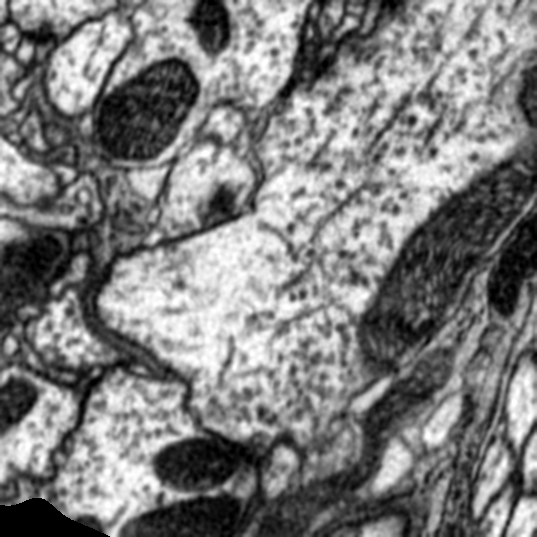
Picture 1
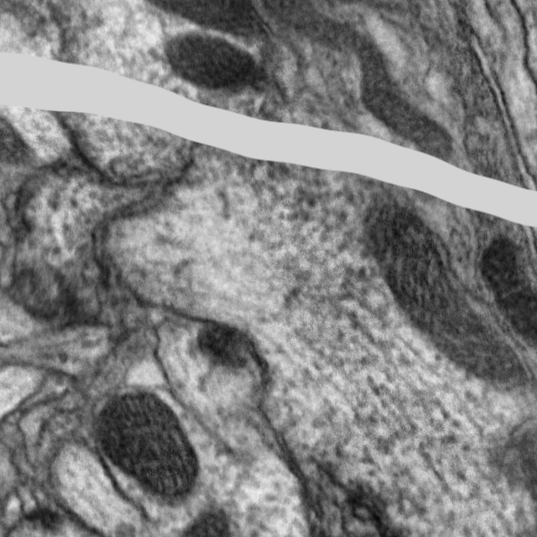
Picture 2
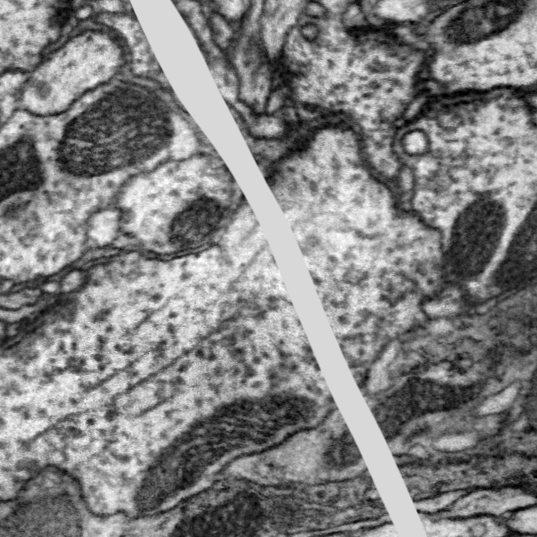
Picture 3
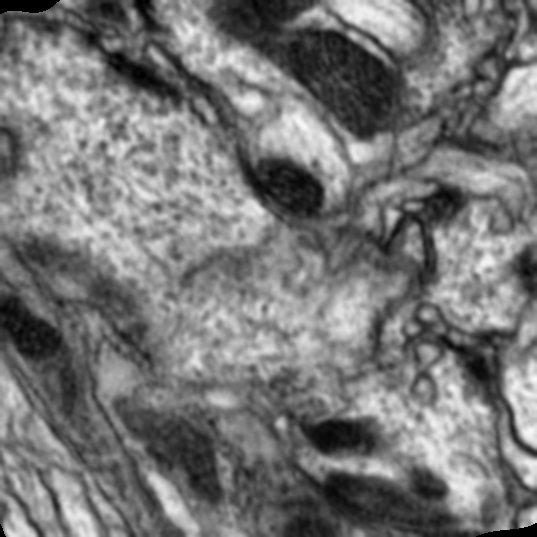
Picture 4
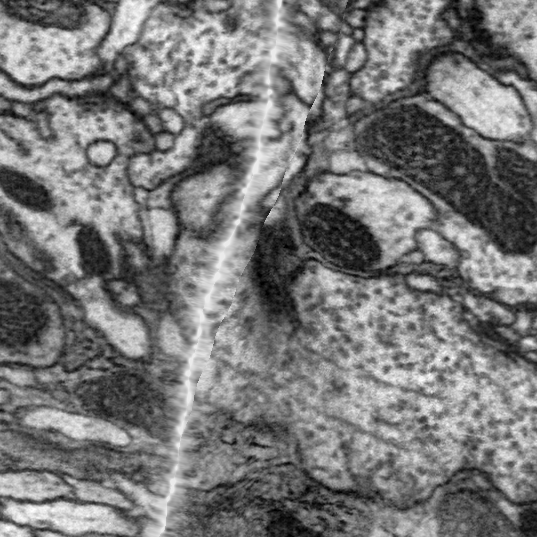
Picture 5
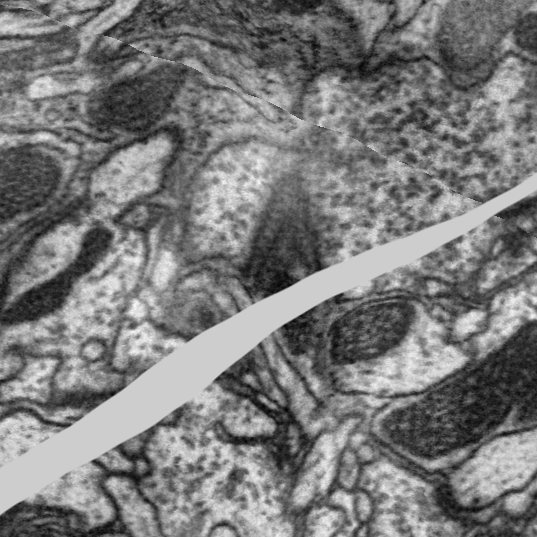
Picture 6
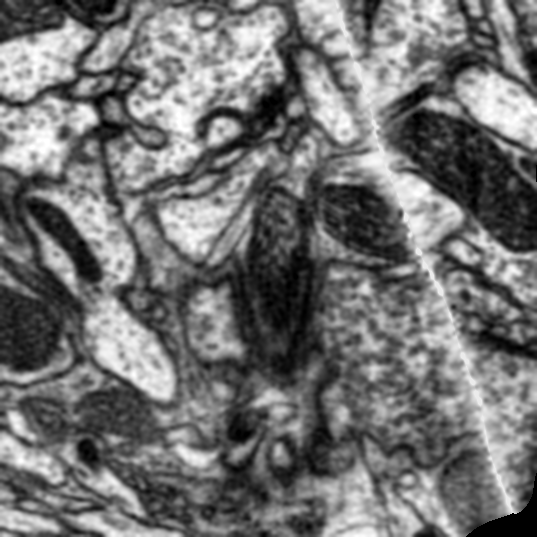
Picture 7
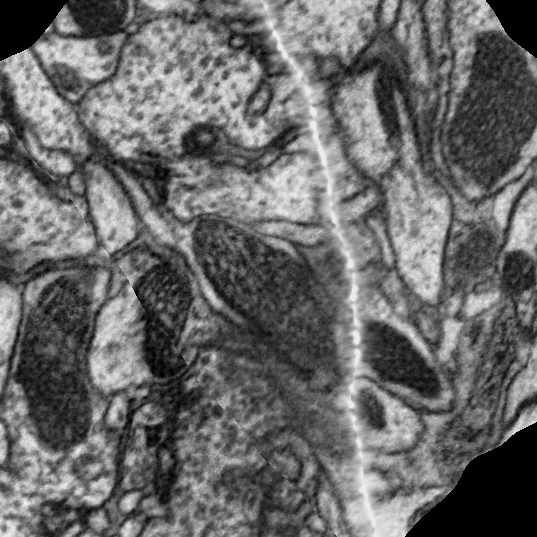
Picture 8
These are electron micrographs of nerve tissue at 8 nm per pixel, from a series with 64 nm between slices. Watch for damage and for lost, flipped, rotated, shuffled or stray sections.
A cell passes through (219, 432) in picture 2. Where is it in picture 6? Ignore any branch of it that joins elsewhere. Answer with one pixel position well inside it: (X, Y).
(461, 325)

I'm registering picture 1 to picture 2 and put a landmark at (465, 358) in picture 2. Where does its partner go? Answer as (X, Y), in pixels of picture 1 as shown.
(469, 200)

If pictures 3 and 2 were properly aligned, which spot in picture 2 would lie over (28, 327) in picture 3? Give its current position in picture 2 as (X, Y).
(356, 494)

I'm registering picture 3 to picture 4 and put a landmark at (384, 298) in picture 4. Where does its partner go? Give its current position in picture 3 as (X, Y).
(347, 166)

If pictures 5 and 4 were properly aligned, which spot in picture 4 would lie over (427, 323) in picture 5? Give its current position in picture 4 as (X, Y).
(172, 130)

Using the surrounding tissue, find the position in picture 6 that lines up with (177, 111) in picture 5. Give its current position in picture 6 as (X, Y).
(192, 433)

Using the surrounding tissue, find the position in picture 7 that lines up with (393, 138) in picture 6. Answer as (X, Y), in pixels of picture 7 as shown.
(401, 386)

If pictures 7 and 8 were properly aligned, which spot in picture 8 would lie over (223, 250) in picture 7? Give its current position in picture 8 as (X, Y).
(285, 230)

